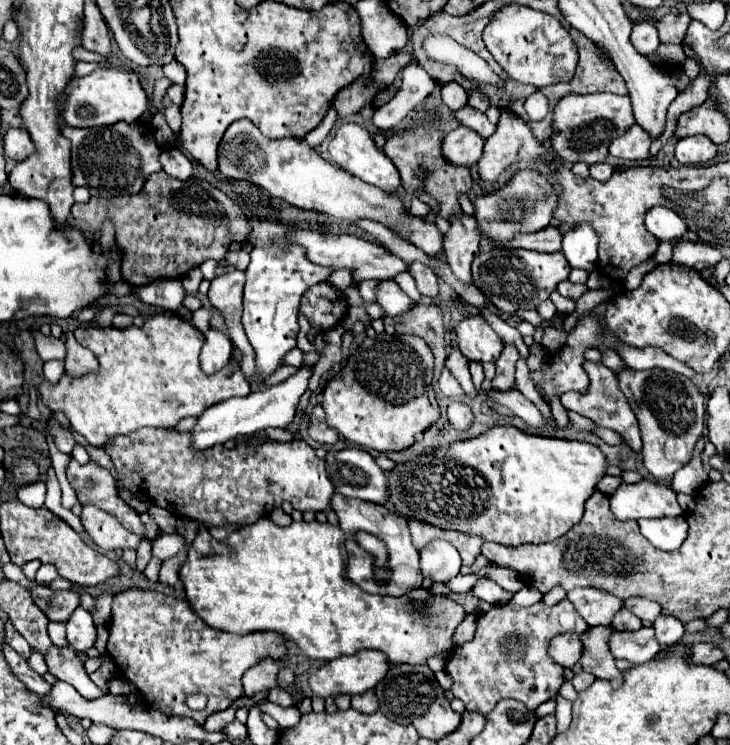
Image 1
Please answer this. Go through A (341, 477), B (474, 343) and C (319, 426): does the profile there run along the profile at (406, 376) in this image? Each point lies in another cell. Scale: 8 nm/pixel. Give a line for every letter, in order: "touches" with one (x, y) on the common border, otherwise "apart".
A: touches (358, 447)
B: apart
C: touches (328, 424)

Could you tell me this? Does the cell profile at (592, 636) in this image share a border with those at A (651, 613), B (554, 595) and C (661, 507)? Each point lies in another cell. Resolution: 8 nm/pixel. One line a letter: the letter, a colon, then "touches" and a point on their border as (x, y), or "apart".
A: apart
B: apart
C: apart

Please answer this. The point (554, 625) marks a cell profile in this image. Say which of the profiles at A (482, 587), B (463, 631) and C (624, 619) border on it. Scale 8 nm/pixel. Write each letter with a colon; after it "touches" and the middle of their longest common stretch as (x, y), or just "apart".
A: touches (502, 603)
B: touches (473, 634)
C: apart

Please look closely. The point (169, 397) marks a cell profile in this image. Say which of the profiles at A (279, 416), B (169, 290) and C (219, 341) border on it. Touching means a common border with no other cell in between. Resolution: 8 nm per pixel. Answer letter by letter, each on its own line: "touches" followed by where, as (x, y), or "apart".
A: touches (225, 400)
B: touches (167, 310)
C: touches (200, 363)

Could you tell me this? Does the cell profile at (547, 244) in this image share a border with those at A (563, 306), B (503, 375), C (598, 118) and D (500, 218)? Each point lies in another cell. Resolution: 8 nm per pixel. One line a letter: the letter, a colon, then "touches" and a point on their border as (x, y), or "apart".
A: apart
B: apart
C: apart
D: touches (517, 234)

